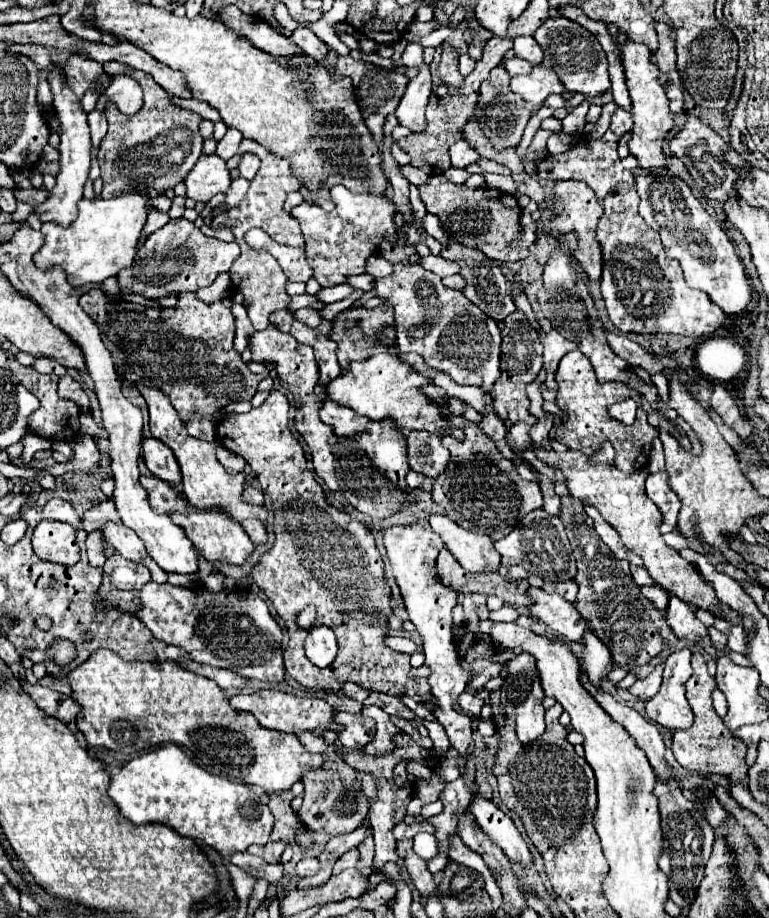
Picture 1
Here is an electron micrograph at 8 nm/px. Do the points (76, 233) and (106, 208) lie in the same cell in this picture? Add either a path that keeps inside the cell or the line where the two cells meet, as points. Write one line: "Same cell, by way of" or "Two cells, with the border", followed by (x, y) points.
Same cell, by way of (91, 224)

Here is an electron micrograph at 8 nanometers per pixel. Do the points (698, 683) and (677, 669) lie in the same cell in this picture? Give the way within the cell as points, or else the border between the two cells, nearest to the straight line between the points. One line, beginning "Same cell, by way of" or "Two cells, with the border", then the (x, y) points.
Two cells, with the border (673, 734), (679, 730), (689, 729), (693, 725), (692, 709), (690, 709), (690, 704), (685, 696), (686, 683), (693, 673), (691, 666), (693, 653)

